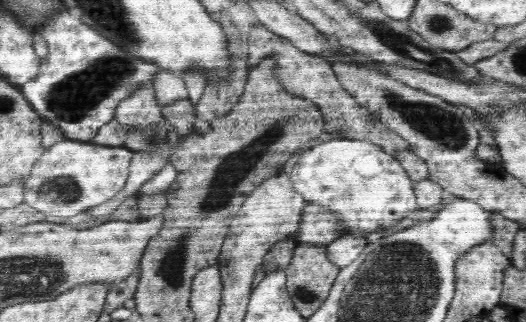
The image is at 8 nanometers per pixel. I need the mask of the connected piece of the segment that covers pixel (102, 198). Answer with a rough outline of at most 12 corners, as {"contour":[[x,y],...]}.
{"contour":[[62,140],[35,162],[24,203],[76,216],[124,189],[133,152]]}

